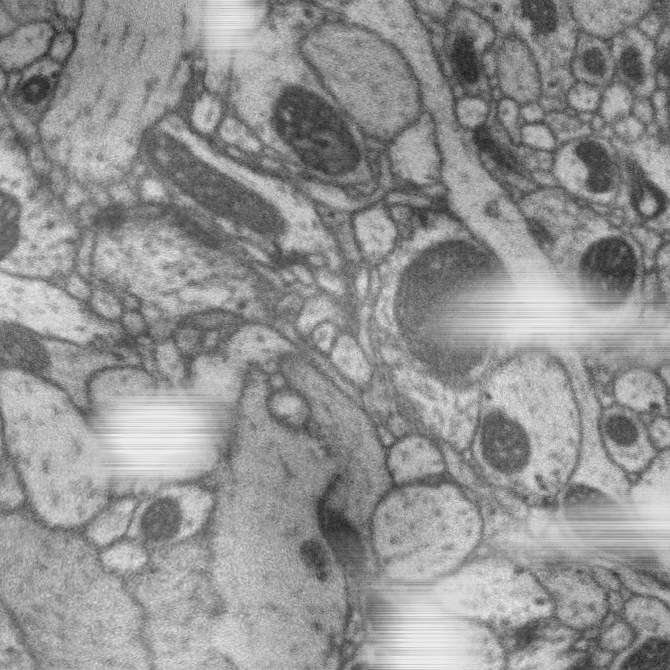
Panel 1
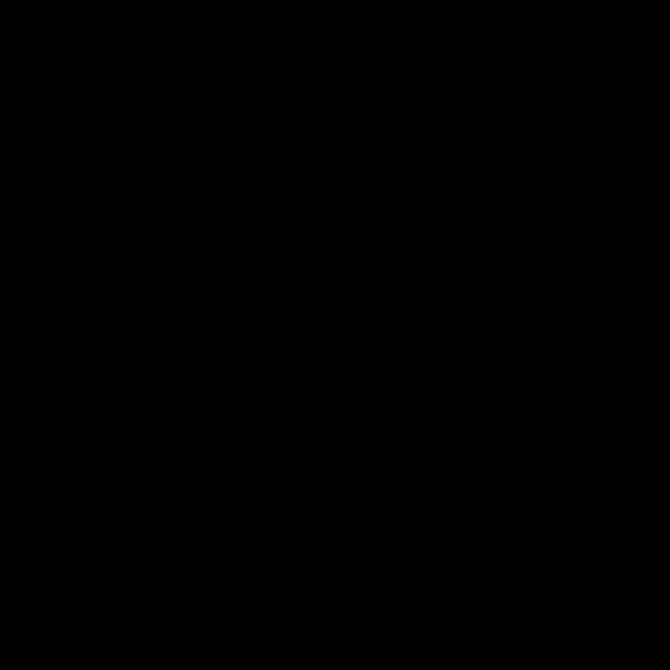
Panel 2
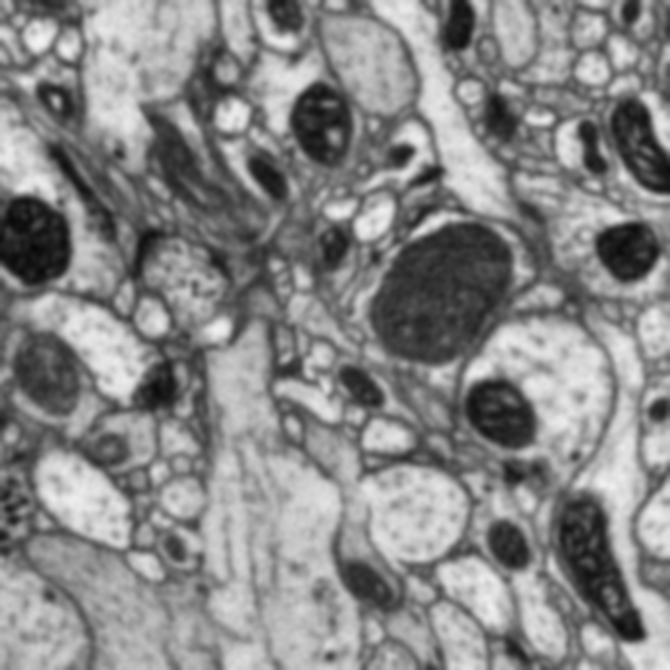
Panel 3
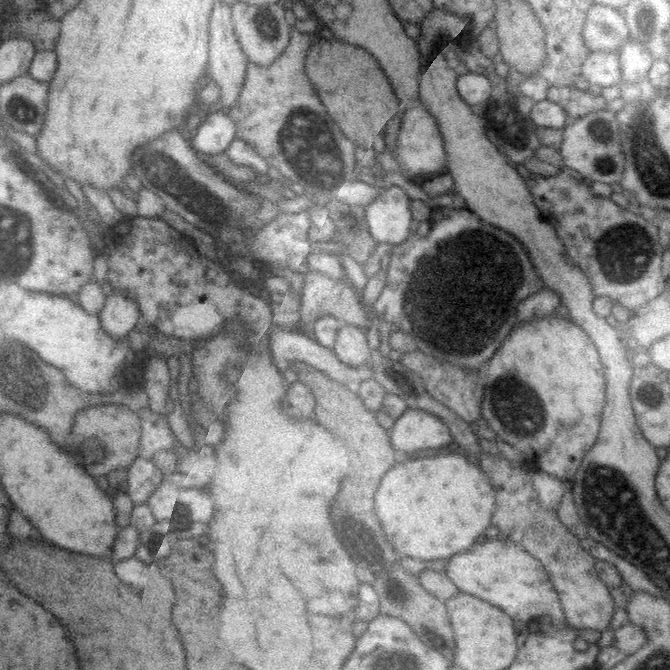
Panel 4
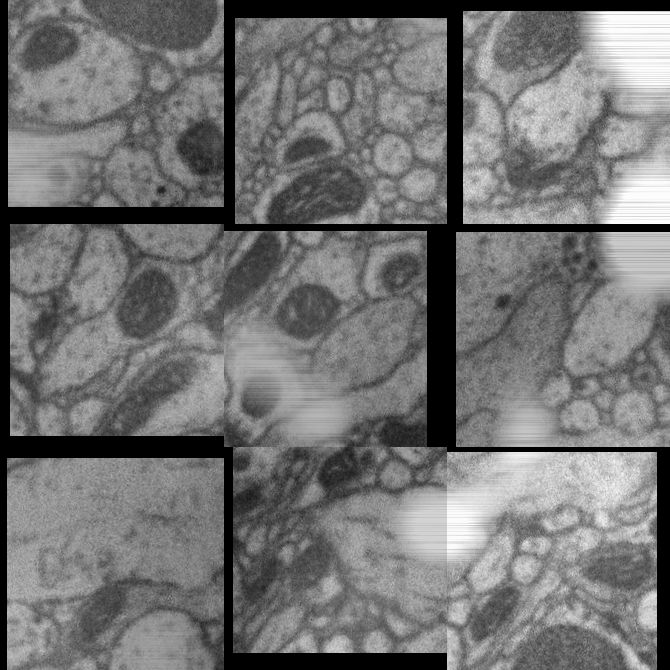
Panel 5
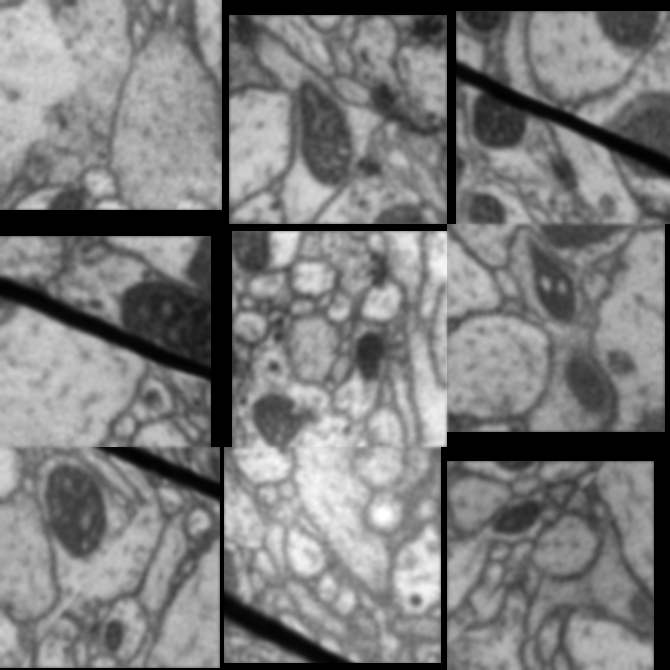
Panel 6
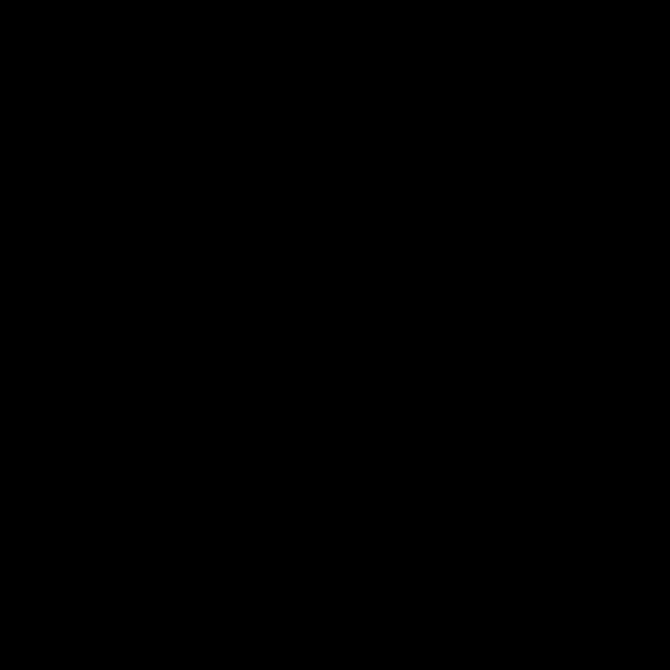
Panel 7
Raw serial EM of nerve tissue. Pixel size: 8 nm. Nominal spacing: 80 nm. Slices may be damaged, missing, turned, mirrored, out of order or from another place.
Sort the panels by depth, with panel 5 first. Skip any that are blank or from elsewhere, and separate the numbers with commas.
5, 3, 4, 1, 6

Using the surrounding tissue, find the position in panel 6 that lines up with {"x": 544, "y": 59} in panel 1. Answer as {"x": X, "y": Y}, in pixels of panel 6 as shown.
{"x": 281, "y": 375}

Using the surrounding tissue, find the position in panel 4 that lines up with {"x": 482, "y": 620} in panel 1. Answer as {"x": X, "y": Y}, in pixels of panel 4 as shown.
{"x": 495, "y": 605}

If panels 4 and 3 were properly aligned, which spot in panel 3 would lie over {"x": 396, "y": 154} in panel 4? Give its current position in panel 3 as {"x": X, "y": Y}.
{"x": 387, "y": 160}

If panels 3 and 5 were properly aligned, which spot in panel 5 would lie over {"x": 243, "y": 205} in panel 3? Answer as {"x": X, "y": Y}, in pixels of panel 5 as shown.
{"x": 231, "y": 238}

